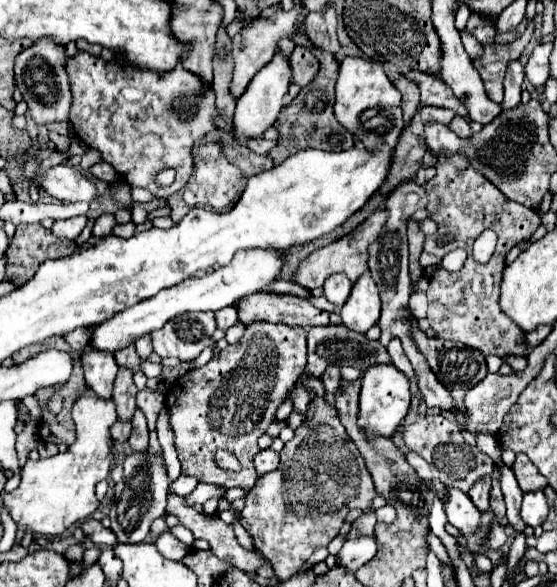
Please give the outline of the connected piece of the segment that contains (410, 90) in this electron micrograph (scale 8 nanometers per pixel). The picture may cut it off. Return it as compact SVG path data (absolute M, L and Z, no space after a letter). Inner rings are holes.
M397 76L395 80L393 80L393 84L401 90L401 94L403 94L403 102L401 102L401 108L403 108L403 120L405 120L405 124L407 122L411 122L411 118L413 118L413 114L419 110L419 106L421 106L421 102L419 102L419 88L415 86L415 82L411 82L409 78L405 78L405 76Z

